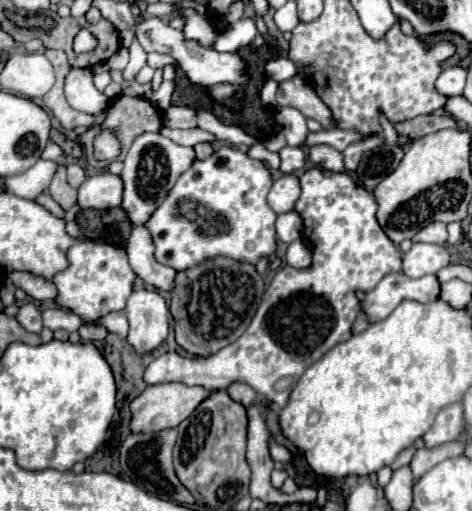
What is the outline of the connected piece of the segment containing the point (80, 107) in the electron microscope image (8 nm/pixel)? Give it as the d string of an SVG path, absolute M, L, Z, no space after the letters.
M73 67L65 79L65 97L71 107L77 111L101 115L107 105L109 97L105 97L101 91L93 85L93 73L91 69L77 69Z

